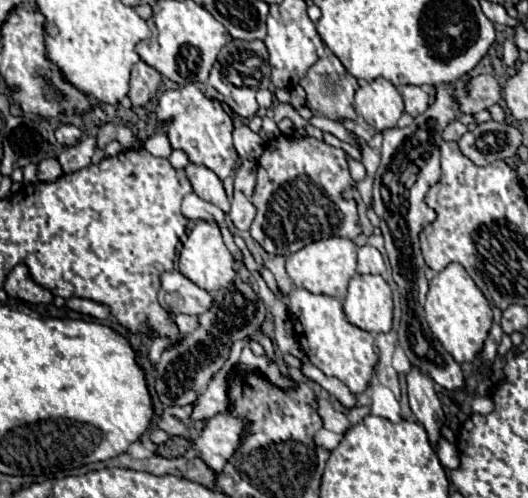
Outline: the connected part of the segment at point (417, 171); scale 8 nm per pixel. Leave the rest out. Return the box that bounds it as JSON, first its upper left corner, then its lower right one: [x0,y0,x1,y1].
[374,80,468,392]

